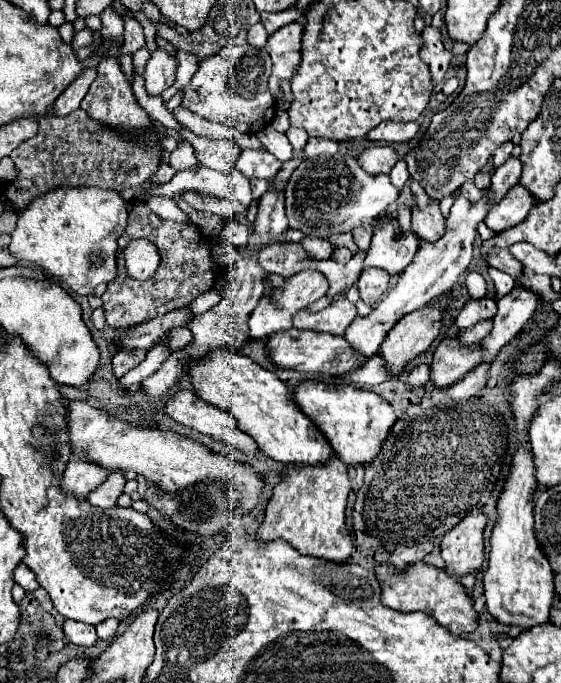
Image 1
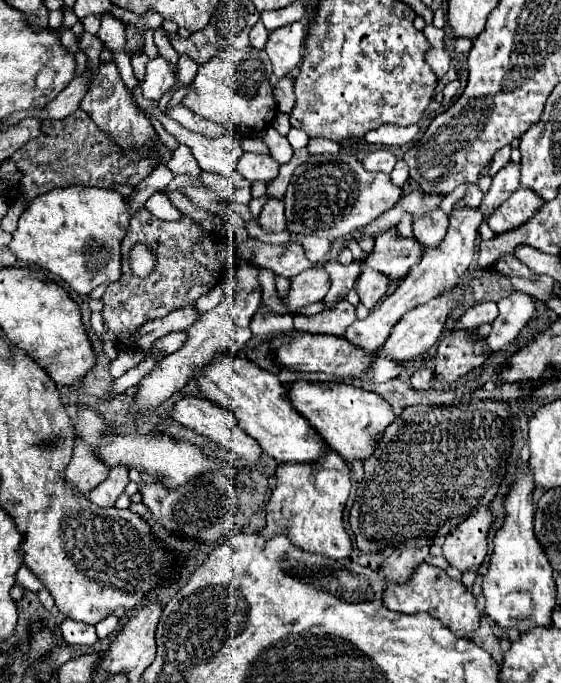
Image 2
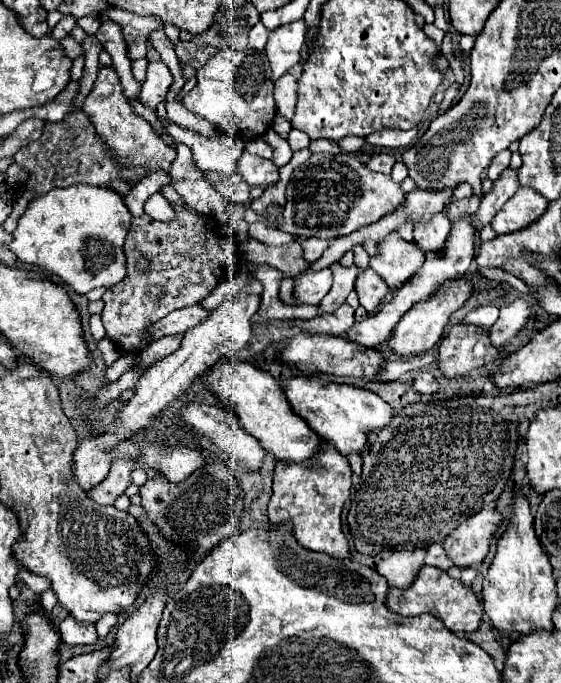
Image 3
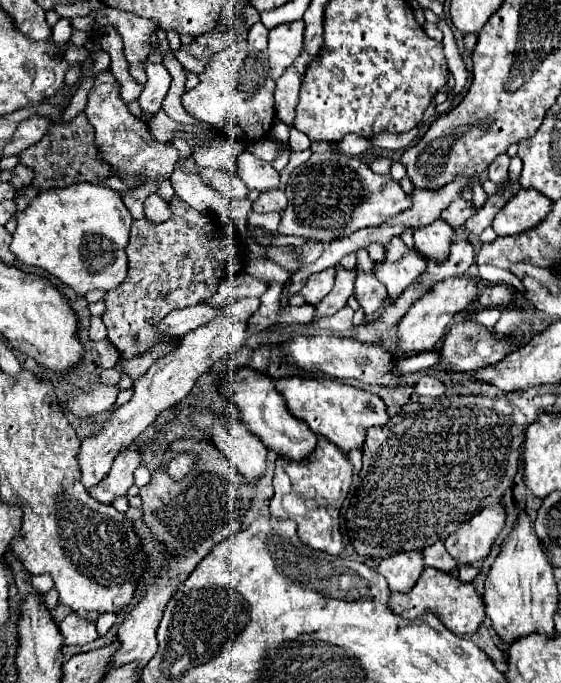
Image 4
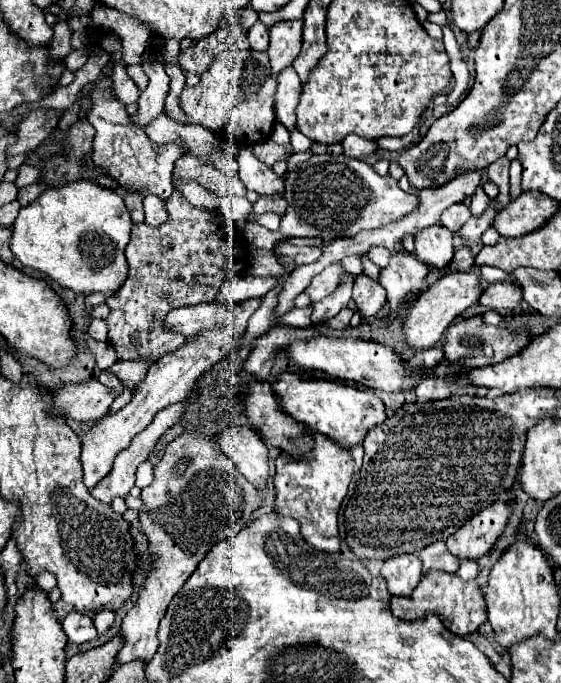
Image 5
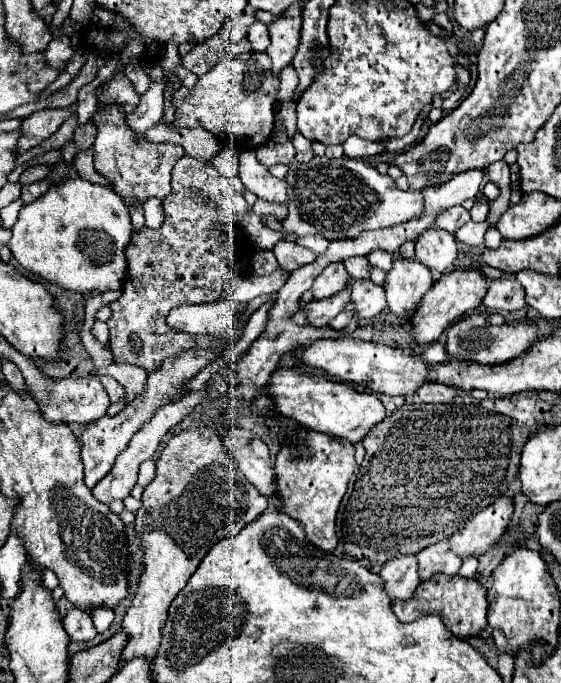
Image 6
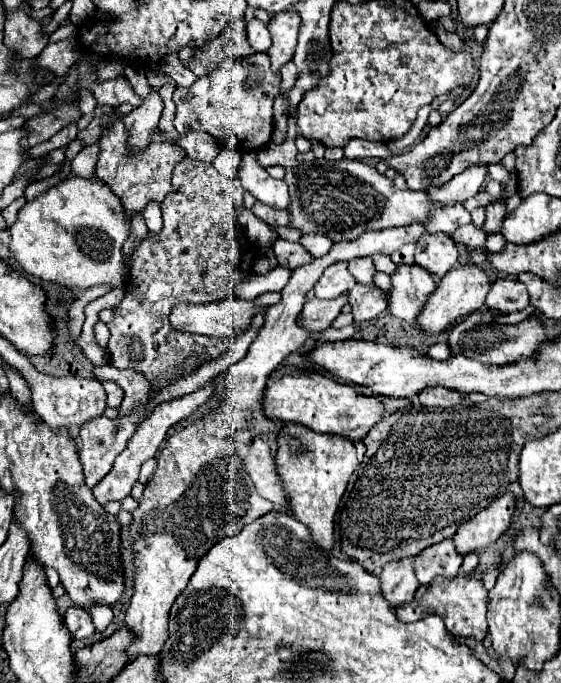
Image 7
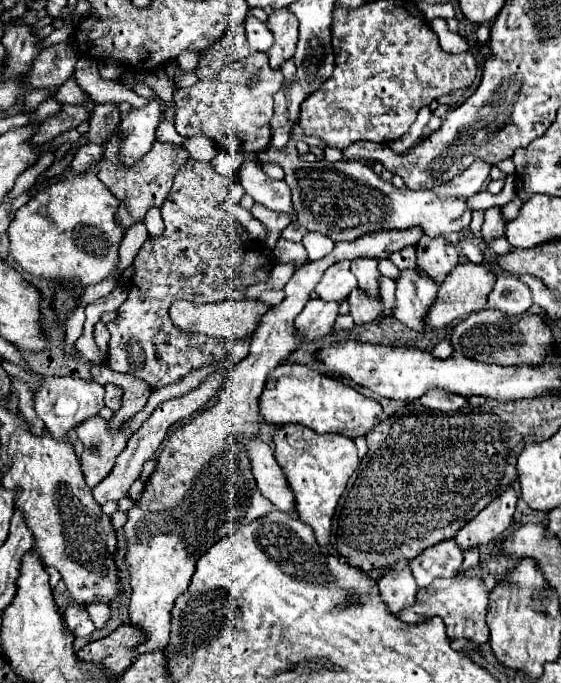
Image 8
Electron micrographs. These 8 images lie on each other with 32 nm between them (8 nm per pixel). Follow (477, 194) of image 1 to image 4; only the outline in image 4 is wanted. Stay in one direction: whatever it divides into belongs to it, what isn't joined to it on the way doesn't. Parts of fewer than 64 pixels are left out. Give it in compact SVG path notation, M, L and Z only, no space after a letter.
M459 198L456 202L452 202L452 206L448 206L448 210L444 210L442 218L444 218L452 228L456 228L456 226L460 226L462 222L466 222L475 212L471 201L468 202Z

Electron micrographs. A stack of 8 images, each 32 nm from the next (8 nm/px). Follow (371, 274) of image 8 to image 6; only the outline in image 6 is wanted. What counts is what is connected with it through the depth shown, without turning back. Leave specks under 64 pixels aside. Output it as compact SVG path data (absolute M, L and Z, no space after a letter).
M362 256L346 258L344 266L352 278L368 278L368 260Z

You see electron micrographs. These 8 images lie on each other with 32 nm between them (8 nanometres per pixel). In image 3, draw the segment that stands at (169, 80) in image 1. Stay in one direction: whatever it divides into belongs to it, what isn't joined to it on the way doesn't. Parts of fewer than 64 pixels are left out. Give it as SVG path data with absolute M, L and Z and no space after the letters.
M162 60L148 62L148 72L146 72L146 82L142 84L140 98L148 108L156 108L158 102L166 96L170 90L174 78L168 70L168 66Z

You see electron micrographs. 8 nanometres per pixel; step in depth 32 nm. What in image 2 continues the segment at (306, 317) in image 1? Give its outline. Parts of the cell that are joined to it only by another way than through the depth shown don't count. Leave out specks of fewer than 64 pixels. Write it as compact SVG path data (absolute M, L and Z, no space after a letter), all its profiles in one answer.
M340 300L334 308L326 308L314 316L296 314L294 328L306 332L344 336L346 328L356 320L356 308L348 300Z

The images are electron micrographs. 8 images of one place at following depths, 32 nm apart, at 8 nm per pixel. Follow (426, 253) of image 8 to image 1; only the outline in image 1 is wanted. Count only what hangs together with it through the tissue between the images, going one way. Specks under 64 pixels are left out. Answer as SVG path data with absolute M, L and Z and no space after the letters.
M418 182L410 184L412 194L416 194L416 210L412 210L412 230L418 234L422 240L438 240L444 234L444 216L438 210L438 202L432 202L428 194L424 194L424 188Z

